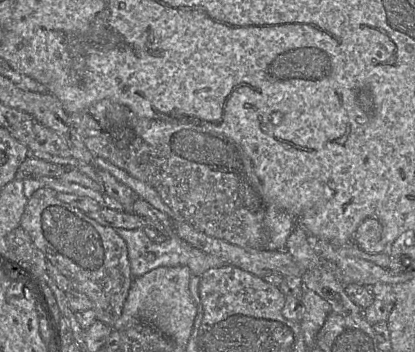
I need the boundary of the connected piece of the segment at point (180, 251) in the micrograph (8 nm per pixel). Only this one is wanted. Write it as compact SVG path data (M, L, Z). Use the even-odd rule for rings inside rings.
M118 228L116 232L125 240L128 257L130 261L131 274L133 278L138 278L145 273L158 267L186 266L190 269L192 276L200 276L211 268L226 266L223 260L209 255L200 249L182 240L176 234L168 234L168 239L162 242L155 242L148 237L144 229L123 229Z

